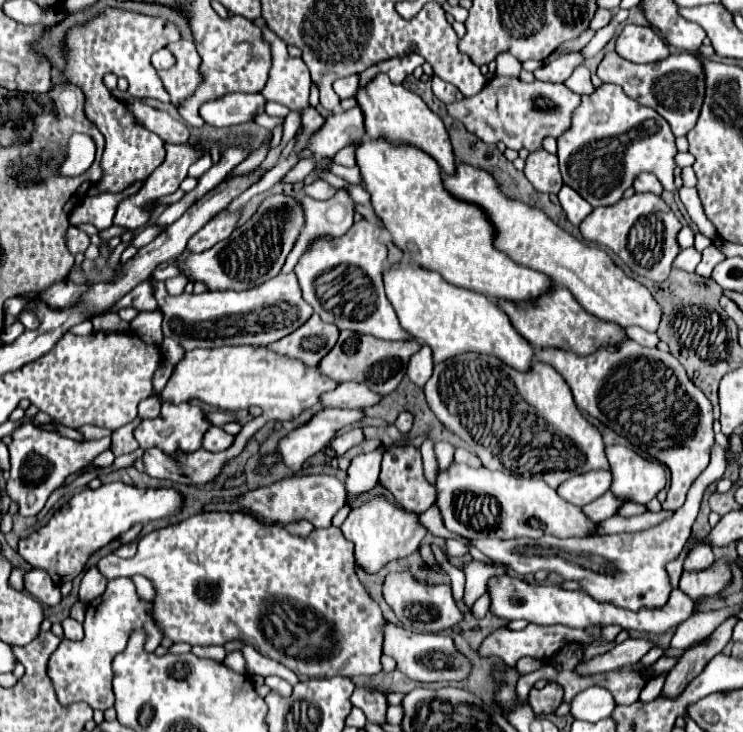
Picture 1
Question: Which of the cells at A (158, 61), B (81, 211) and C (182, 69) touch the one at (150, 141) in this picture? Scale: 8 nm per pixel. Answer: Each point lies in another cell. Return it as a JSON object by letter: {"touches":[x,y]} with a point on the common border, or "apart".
{"A":{"touches":[151,56]},"B":{"touches":[122,191]},"C":{"touches":[163,86]}}

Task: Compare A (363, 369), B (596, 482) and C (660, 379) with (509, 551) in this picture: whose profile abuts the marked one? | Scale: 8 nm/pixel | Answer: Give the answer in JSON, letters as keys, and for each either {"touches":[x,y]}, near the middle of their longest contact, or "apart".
{"A":"apart","B":"apart","C":{"touches":[695,478]}}

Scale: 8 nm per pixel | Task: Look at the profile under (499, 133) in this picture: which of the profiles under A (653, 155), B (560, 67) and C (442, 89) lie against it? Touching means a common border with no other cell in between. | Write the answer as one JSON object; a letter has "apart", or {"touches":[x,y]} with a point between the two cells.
{"A":{"touches":[570,117]},"B":{"touches":[549,81]},"C":{"touches":[455,101]}}

